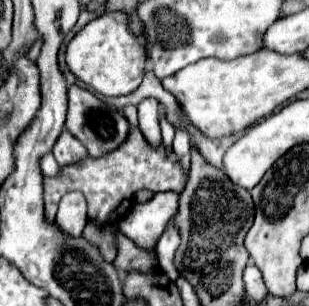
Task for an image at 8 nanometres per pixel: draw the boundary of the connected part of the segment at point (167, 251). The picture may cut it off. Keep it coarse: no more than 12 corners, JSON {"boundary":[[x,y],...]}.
{"boundary":[[170,221],[162,233],[156,255],[160,271],[172,281],[178,279],[178,271],[172,263],[180,235]]}

